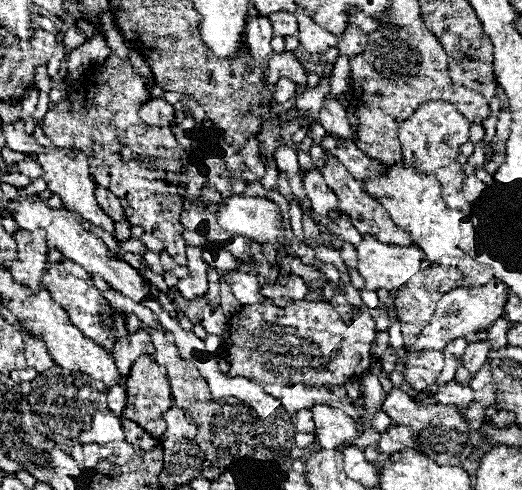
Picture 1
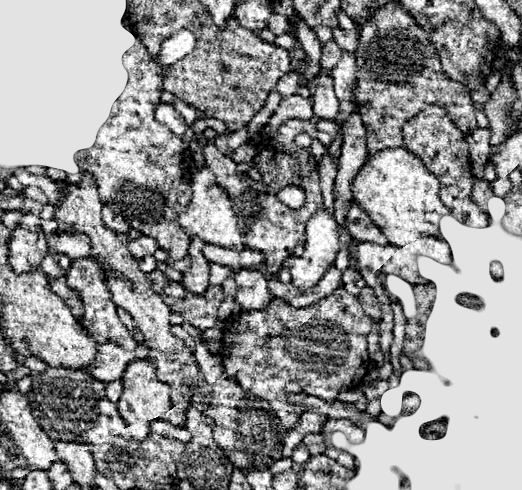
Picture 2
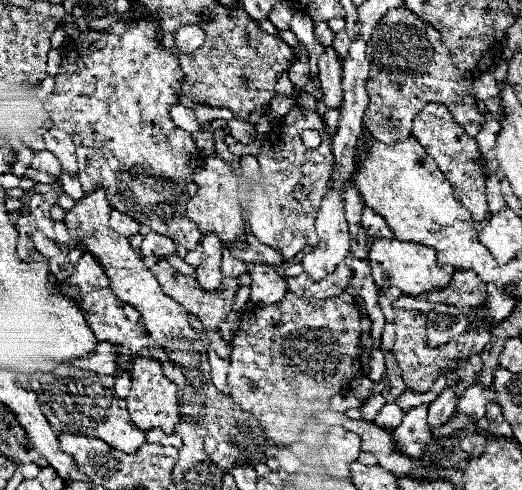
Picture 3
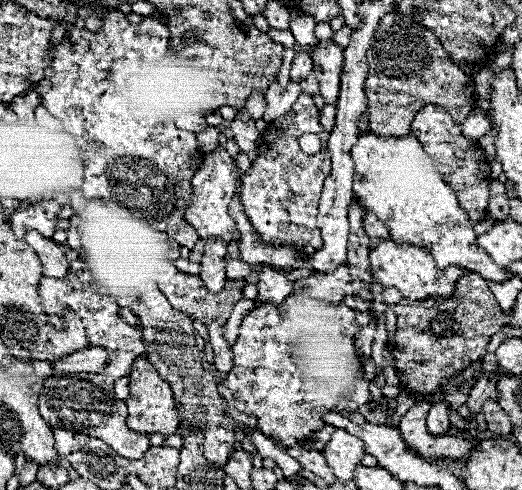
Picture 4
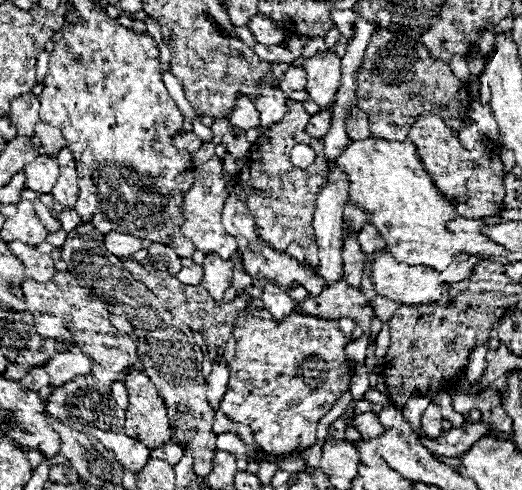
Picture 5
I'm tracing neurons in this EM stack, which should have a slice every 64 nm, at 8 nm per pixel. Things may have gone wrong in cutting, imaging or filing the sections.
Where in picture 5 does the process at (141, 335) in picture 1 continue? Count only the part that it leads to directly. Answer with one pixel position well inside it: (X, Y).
(74, 362)

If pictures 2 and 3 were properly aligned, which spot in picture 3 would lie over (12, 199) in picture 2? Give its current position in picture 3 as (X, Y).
(22, 193)

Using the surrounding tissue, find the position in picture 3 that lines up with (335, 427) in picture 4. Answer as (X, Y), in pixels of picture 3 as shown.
(335, 427)

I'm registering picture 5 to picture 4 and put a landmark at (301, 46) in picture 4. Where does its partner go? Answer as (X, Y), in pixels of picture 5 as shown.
(295, 63)

